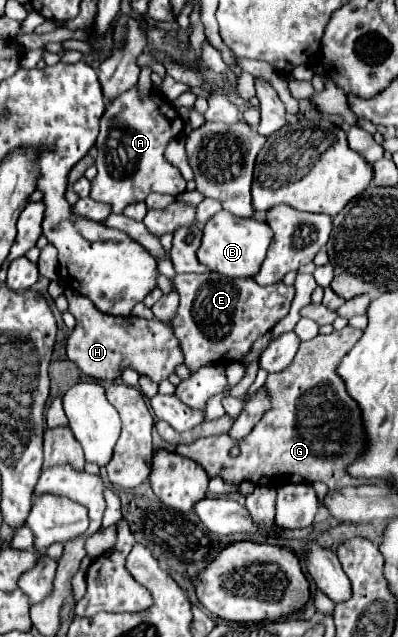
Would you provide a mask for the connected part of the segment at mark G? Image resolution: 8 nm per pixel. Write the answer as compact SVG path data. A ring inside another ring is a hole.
M345 326L339 332L331 332L329 336L317 334L313 340L301 342L291 366L285 372L269 374L263 388L267 396L271 398L271 408L263 414L261 422L253 428L253 432L243 440L243 442L233 442L227 434L219 436L209 436L201 438L193 444L183 444L175 448L175 454L191 458L193 462L201 464L209 476L221 476L221 478L235 478L237 482L241 480L251 480L261 486L277 486L277 484L309 484L309 482L325 482L329 488L345 488L349 484L379 484L381 480L353 480L345 472L349 460L355 460L357 454L363 452L363 434L361 434L361 418L359 418L359 408L351 400L351 396L345 392L343 380L337 376L335 368L337 362L357 344L357 340L363 336L363 330L355 330L351 326ZM239 446L239 456L231 456L231 448Z

